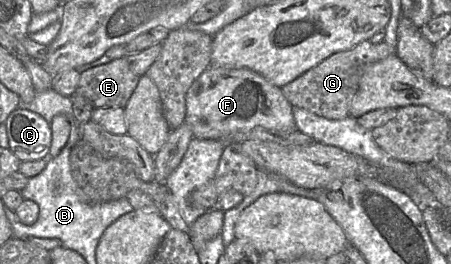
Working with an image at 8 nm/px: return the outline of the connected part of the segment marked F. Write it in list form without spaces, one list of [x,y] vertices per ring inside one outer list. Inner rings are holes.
[[[210,65],[188,89],[185,103],[184,123],[189,125],[193,137],[197,139],[223,141],[230,135],[257,126],[278,131],[298,130],[293,106],[286,100],[281,88],[246,68],[228,69]]]

